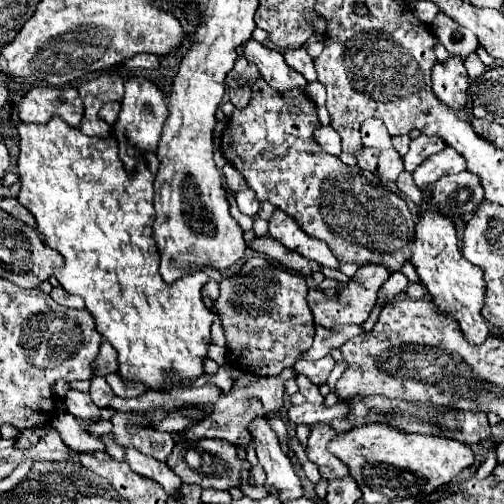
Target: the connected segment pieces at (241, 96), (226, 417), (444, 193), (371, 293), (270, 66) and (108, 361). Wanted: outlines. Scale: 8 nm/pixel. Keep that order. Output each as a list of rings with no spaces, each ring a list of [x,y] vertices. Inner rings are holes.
[[[238,57],[234,69],[228,73],[226,85],[228,85],[228,99],[234,103],[234,107],[242,109],[250,101],[252,83],[258,79],[258,71],[254,65],[250,65],[244,57]]]
[[[286,369],[278,377],[260,377],[258,373],[242,373],[240,379],[234,383],[234,389],[226,395],[220,395],[220,399],[214,403],[212,413],[202,419],[196,427],[186,429],[188,439],[202,439],[202,437],[218,437],[224,441],[230,441],[234,445],[244,443],[248,445],[250,441],[250,431],[246,427],[250,425],[250,419],[258,415],[270,415],[272,411],[282,409],[284,405],[284,383],[288,379],[294,379],[296,371]]]
[[[470,171],[446,175],[432,185],[432,197],[438,211],[448,217],[460,217],[484,201],[482,181]]]
[[[370,263],[370,265],[360,267],[356,271],[356,275],[348,281],[348,287],[338,293],[340,297],[336,301],[328,299],[326,293],[320,291],[320,289],[310,289],[308,291],[308,305],[312,309],[314,323],[322,325],[322,327],[328,327],[328,329],[332,329],[336,325],[346,325],[346,323],[356,323],[356,325],[364,323],[368,319],[374,303],[376,303],[376,295],[380,291],[380,287],[388,281],[388,277],[390,277],[390,271],[386,271],[386,267]]]
[[[248,39],[242,45],[242,51],[244,51],[244,57],[258,67],[262,79],[276,91],[286,91],[292,87],[300,87],[300,89],[306,87],[306,79],[298,75],[298,71],[286,65],[284,55],[280,51],[272,51],[264,47],[262,43],[258,43],[256,39]]]
[[[102,341],[100,345],[100,353],[96,357],[96,363],[98,363],[98,375],[108,375],[108,373],[114,373],[118,371],[118,359],[116,359],[116,351],[114,347],[110,347],[110,343]]]

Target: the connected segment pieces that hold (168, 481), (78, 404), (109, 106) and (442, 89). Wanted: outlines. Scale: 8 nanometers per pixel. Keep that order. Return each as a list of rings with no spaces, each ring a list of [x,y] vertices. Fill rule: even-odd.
[[[126,447],[124,451],[126,451],[124,461],[130,465],[130,469],[160,483],[168,495],[174,495],[178,491],[178,487],[182,485],[178,475],[174,475],[174,471],[164,461],[158,461],[154,457],[146,457],[140,451],[134,451],[134,447]]]
[[[68,391],[66,393],[66,407],[68,407],[68,413],[72,413],[76,419],[84,421],[86,427],[100,421],[100,409],[94,407],[94,403],[90,403],[88,393]]]
[[[112,101],[112,103],[106,103],[102,109],[100,109],[100,117],[108,123],[108,125],[112,125],[116,119],[118,119],[118,113],[120,113],[120,101]]]
[[[450,55],[444,63],[436,63],[432,69],[432,89],[454,111],[462,109],[468,99],[468,73],[462,57]]]

